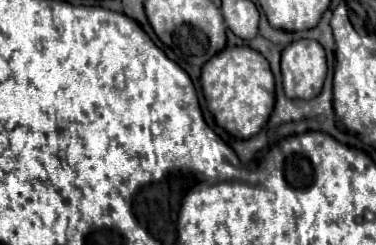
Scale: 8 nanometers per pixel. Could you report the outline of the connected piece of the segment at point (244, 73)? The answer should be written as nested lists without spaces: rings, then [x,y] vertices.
[[[248,46],[224,48],[218,56],[212,56],[202,66],[200,84],[206,106],[214,114],[216,124],[236,138],[254,136],[274,108],[274,76],[270,72],[270,64],[260,52]]]

